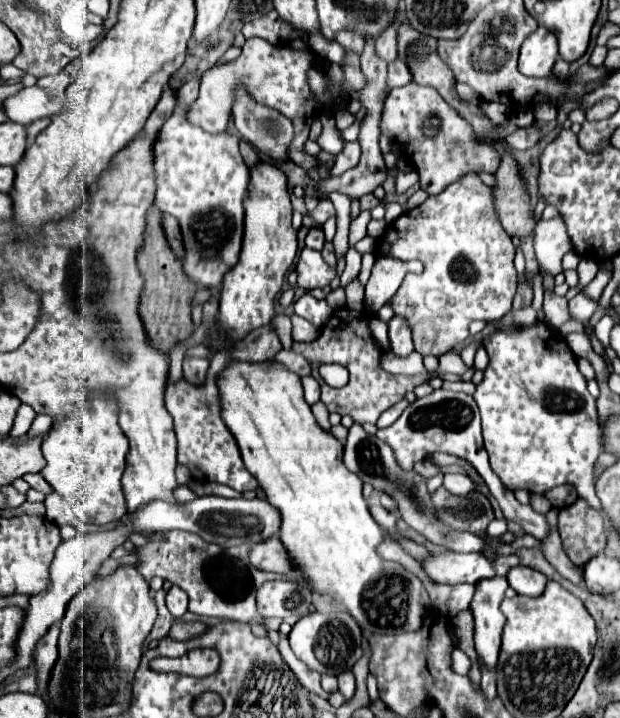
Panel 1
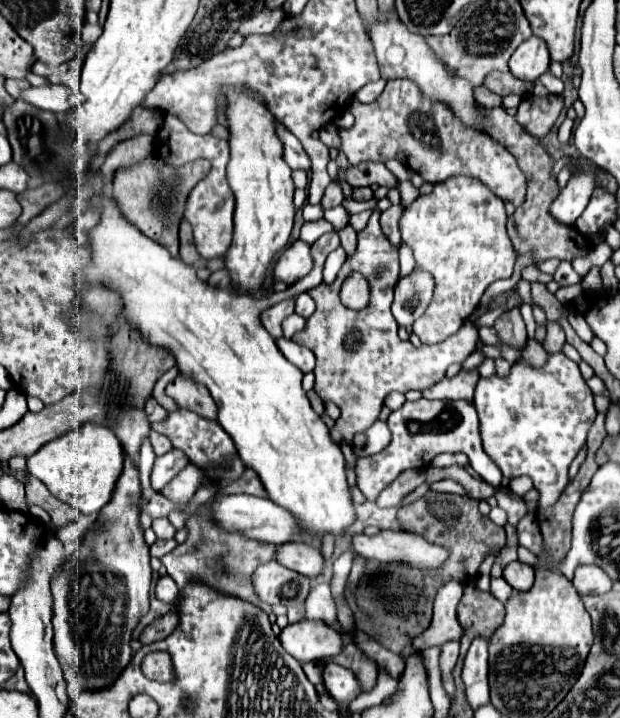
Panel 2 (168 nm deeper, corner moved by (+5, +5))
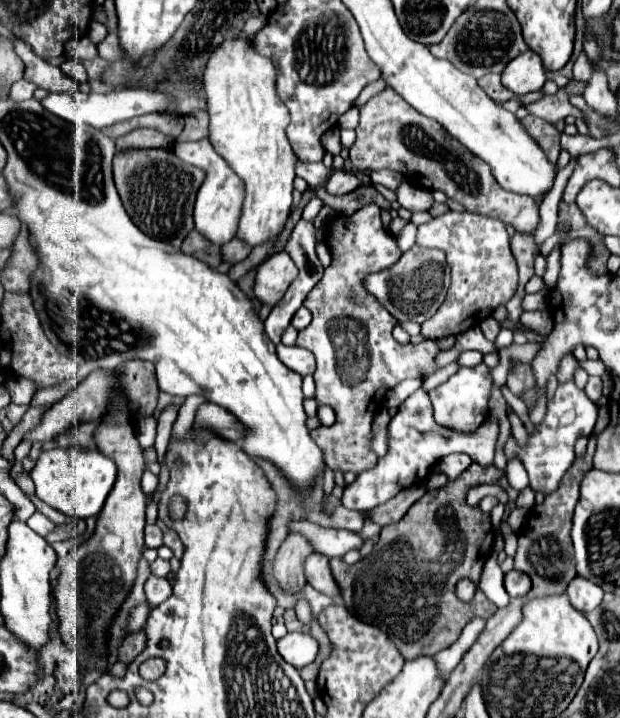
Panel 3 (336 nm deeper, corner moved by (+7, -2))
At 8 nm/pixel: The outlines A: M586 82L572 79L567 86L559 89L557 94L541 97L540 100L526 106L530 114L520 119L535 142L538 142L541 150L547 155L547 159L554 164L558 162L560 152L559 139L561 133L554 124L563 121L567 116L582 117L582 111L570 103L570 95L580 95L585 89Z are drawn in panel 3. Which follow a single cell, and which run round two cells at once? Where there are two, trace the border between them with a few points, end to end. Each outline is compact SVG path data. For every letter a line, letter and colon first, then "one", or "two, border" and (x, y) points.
A: two, border (530, 115), (539, 117), (553, 125)

